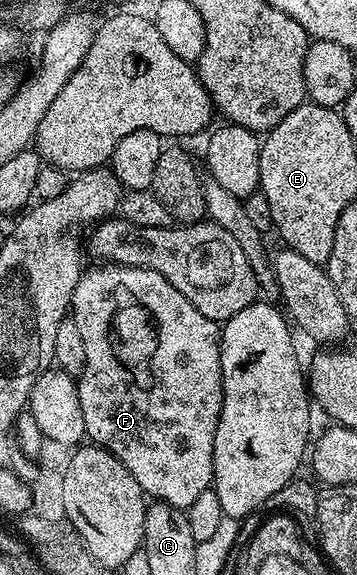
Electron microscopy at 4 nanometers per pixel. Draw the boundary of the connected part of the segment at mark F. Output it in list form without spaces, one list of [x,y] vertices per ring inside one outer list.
[[[117,263],[92,265],[81,275],[74,289],[70,318],[78,325],[78,333],[82,333],[82,342],[86,345],[86,369],[78,377],[78,401],[82,401],[82,421],[85,436],[95,446],[105,447],[111,455],[118,457],[130,473],[134,473],[134,481],[144,490],[145,496],[153,500],[169,503],[181,509],[194,505],[194,500],[203,491],[212,487],[212,466],[214,465],[214,433],[218,429],[218,417],[222,413],[224,390],[222,389],[222,361],[220,360],[221,328],[210,317],[202,317],[162,273],[154,273],[154,269],[141,267],[120,267]]]

